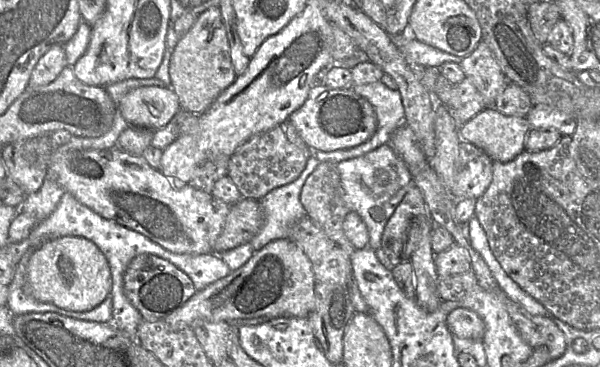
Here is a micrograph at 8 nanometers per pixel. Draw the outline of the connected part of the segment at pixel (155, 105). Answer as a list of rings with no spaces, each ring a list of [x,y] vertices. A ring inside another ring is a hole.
[[[145,86],[127,92],[118,110],[127,123],[152,131],[166,127],[180,109],[171,87]]]

